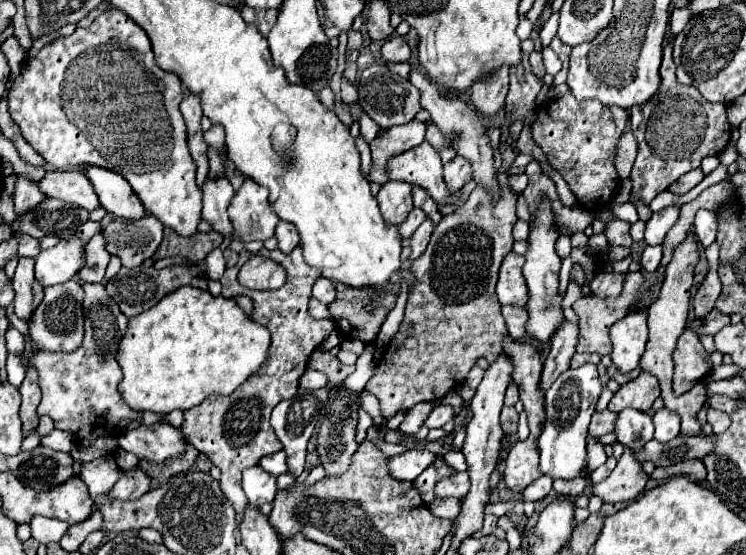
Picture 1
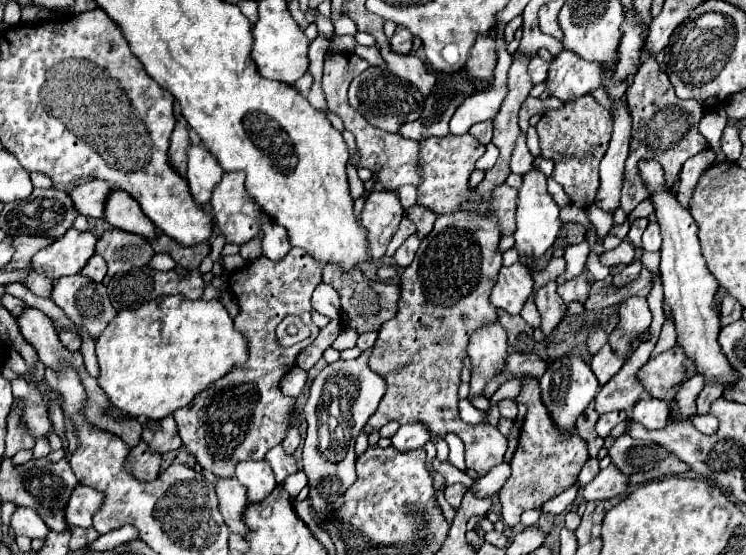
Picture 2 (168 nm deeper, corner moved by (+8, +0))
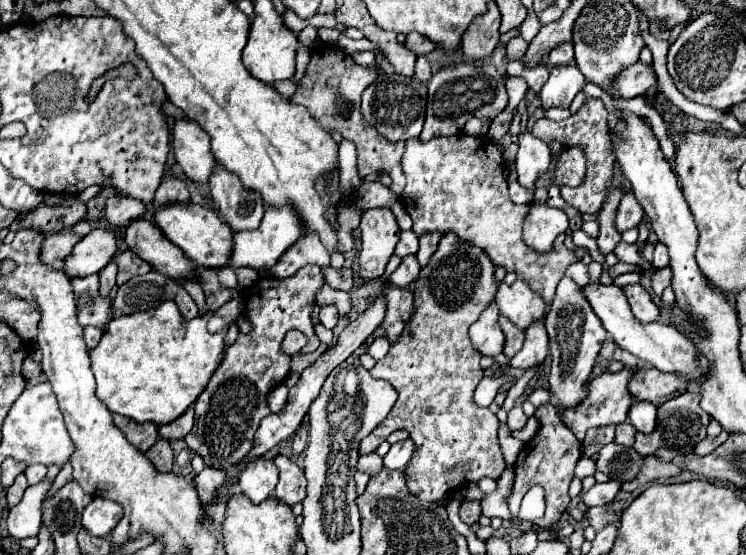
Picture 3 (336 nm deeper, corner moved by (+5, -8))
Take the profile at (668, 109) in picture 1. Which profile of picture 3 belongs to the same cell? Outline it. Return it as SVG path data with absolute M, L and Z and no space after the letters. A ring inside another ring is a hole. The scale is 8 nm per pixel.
M626 193L626 195L622 197L620 207L618 207L618 213L616 213L616 219L614 219L614 227L616 227L620 233L624 233L626 229L636 227L636 225L642 221L642 217L644 217L644 211L642 211L642 207L638 205L634 193Z

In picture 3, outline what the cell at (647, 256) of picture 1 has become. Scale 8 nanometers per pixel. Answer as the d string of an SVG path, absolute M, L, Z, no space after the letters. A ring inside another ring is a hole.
M588 283L586 287L582 287L582 295L590 303L596 317L602 321L608 335L622 349L630 351L632 355L636 355L644 363L648 363L648 365L652 365L652 367L656 367L664 373L676 373L676 375L684 377L688 383L698 383L698 381L702 381L702 377L706 377L706 373L710 369L710 363L706 361L706 357L700 357L694 343L672 325L664 325L664 323L658 323L658 321L640 323L632 315L630 305L628 305L628 301L624 297L624 291L620 287L602 285L602 283Z

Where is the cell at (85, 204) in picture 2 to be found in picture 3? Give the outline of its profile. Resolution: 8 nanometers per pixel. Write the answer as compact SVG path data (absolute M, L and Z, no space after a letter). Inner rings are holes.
M112 197L106 203L106 219L110 225L126 227L130 221L140 219L146 213L146 205L132 197Z

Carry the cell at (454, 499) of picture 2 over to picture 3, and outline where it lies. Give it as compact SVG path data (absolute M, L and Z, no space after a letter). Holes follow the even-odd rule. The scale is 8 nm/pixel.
M464 501L462 507L460 507L460 519L466 523L466 525L474 525L482 515L482 507L478 501Z

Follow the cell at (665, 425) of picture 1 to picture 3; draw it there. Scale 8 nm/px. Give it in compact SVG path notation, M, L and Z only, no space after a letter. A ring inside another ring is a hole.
M634 401L630 407L630 413L628 413L628 419L636 427L636 431L650 433L656 425L656 407L650 403Z

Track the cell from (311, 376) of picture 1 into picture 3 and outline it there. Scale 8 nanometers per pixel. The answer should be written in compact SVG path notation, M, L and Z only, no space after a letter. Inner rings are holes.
M282 383L282 385L278 385L276 389L272 389L268 393L268 407L270 407L270 411L278 413L284 407L286 399L288 399L288 387Z

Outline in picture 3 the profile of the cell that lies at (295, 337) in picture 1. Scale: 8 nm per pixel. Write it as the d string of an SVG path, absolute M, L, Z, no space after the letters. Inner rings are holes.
M306 265L294 277L288 277L284 281L278 281L274 277L258 279L254 287L244 291L248 309L246 315L250 317L254 329L248 335L240 333L236 343L226 351L210 383L196 401L194 429L184 437L188 447L198 453L208 467L230 471L250 451L260 419L270 415L266 395L276 385L280 385L290 371L290 355L286 355L280 347L284 335L292 329L298 329L308 337L302 353L312 353L318 349L320 341L314 333L310 315L316 305L314 295L322 283L324 277L320 267Z

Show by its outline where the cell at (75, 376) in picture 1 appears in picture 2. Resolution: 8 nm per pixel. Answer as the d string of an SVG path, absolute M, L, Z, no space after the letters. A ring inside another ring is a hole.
M85 275L57 279L51 297L77 327L89 333L93 341L97 341L103 329L117 315L117 311L111 307L105 285L95 283Z

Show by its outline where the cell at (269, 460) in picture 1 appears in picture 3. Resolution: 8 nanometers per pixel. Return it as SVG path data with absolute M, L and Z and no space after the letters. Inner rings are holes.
M278 455L274 459L274 463L280 471L280 481L276 485L276 497L290 507L296 503L302 503L306 497L304 471L294 461L290 461L288 457L282 457L282 455Z

